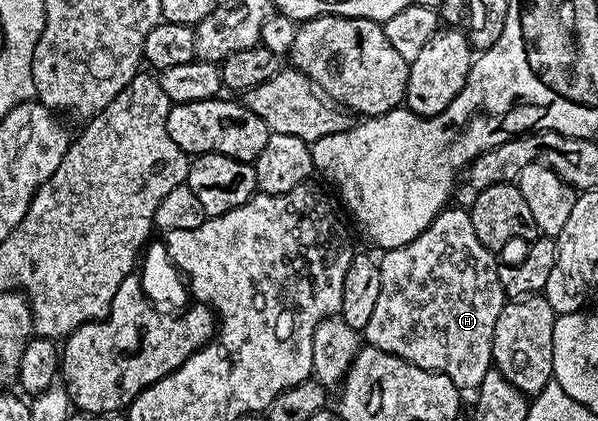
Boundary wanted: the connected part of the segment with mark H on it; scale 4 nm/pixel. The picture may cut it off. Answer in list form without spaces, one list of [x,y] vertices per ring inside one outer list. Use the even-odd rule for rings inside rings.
[[[449,206],[436,215],[432,225],[422,234],[418,234],[418,238],[414,238],[414,242],[410,242],[406,246],[389,248],[381,256],[384,257],[379,257],[378,263],[382,274],[382,287],[378,294],[378,302],[374,305],[374,314],[371,316],[370,322],[366,322],[364,327],[362,333],[363,343],[369,348],[377,348],[386,354],[394,354],[422,370],[446,374],[461,390],[468,390],[468,388],[472,388],[471,390],[479,389],[482,378],[486,378],[486,374],[493,371],[494,368],[492,362],[494,326],[498,326],[498,314],[502,314],[506,297],[500,281],[500,264],[498,260],[492,257],[495,256],[493,249],[482,246],[482,242],[478,242],[478,234],[474,234],[474,222],[472,221],[471,211],[464,209],[463,212],[460,208]]]

